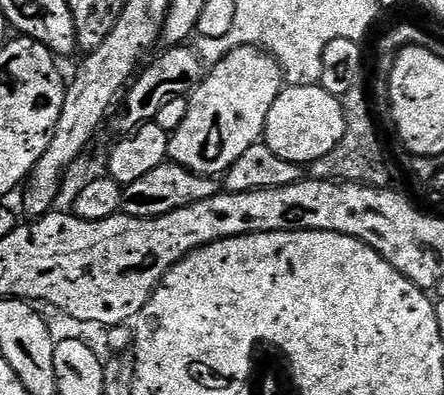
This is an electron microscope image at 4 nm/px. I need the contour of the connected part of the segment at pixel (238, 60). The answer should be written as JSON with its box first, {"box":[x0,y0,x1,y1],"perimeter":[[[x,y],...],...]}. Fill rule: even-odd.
{"box":[169,47,282,176],"perimeter":[[[236,47],[208,68],[201,84],[188,96],[187,117],[169,137],[169,159],[200,175],[224,176],[251,145],[262,142],[267,113],[282,89],[281,66],[274,55],[259,47]]]}

